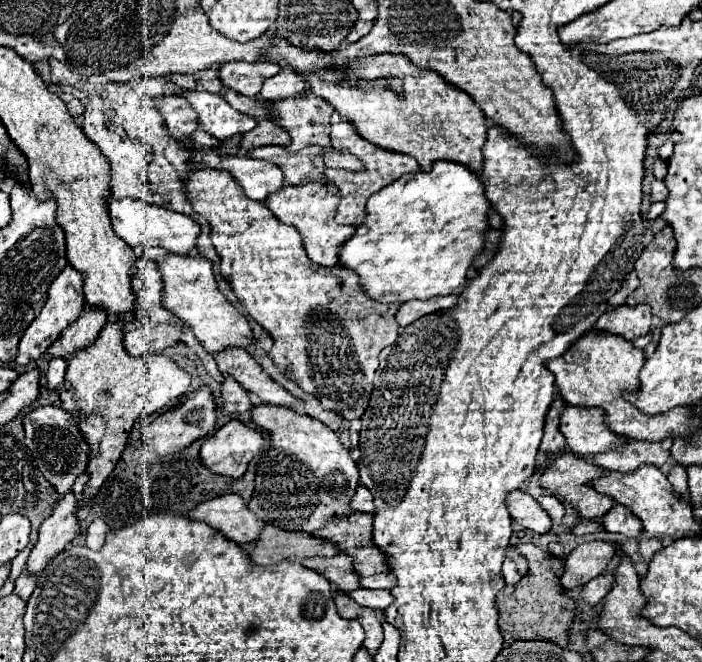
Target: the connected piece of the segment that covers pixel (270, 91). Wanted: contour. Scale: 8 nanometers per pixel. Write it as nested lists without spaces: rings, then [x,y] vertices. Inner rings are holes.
[[[280,71],[274,77],[270,77],[270,79],[264,81],[264,87],[262,87],[260,95],[266,101],[278,101],[278,99],[302,95],[306,91],[308,91],[308,87],[306,87],[306,83],[298,75]]]

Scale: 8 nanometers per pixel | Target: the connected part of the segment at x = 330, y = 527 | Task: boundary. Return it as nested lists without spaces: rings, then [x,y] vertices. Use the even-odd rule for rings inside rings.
[[[352,513],[348,517],[330,521],[324,529],[314,531],[316,537],[334,541],[346,555],[354,559],[354,569],[360,575],[390,573],[386,557],[372,539],[374,513]]]

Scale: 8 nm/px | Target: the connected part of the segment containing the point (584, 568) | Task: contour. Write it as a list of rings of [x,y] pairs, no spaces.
[[[590,541],[578,545],[568,557],[566,557],[566,569],[560,579],[564,589],[574,589],[580,585],[586,585],[590,579],[598,577],[602,571],[606,571],[610,559],[616,553],[614,541]]]

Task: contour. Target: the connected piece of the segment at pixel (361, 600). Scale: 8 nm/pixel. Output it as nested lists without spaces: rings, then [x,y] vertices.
[[[356,589],[350,593],[350,597],[358,605],[380,609],[380,611],[384,611],[394,601],[394,595],[390,591],[380,591],[380,589]]]

